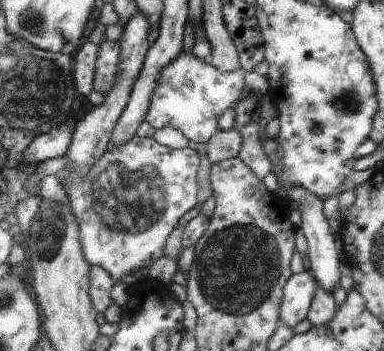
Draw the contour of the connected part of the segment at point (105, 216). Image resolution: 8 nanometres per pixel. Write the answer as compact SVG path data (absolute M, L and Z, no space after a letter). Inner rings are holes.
M136 134L123 144L110 142L105 154L89 169L82 166L72 167L71 157L66 154L44 162L43 171L36 178L36 187L44 175L55 174L64 187L65 196L71 202L83 231L83 250L92 266L107 269L117 282L122 282L134 269L152 267L156 259L166 253L166 243L180 221L200 205L198 193L198 171L200 155L197 150L184 148L171 149L156 139Z

